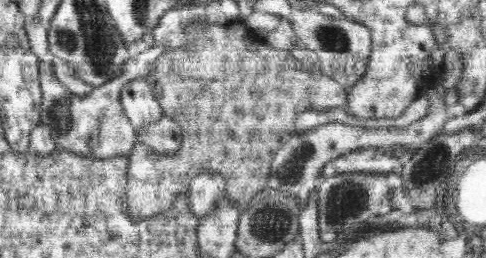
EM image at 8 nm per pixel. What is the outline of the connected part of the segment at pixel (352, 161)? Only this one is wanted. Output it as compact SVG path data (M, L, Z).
M356 150L326 162L321 171L321 179L334 177L338 173L356 171L391 175L396 165L398 165L398 157L384 154L380 150Z

